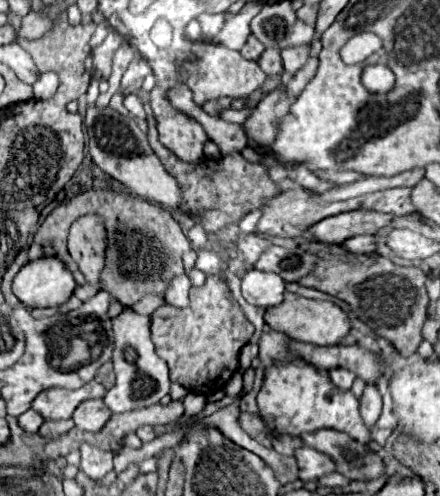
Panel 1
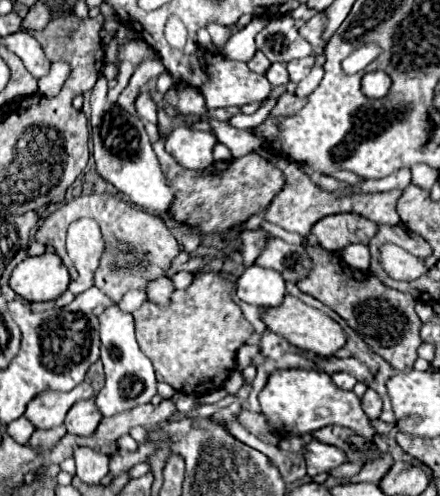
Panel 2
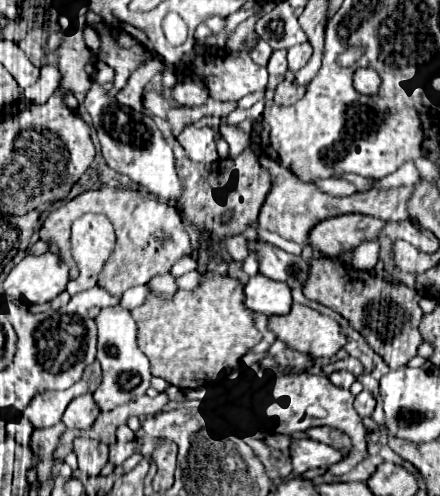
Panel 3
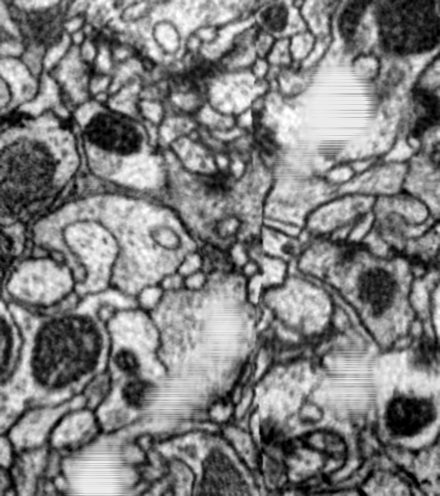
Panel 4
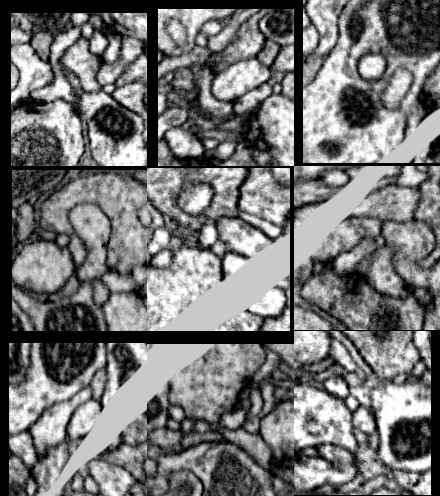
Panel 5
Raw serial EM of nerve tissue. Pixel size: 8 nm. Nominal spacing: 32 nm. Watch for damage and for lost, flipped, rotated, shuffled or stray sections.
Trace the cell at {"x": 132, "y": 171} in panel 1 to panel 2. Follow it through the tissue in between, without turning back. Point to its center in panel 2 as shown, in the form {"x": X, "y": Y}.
{"x": 123, "y": 155}

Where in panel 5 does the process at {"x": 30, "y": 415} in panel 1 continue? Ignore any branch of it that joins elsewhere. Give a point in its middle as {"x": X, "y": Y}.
{"x": 22, "y": 444}

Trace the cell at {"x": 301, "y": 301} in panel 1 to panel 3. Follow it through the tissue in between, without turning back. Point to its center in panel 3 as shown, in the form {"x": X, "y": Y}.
{"x": 302, "y": 329}

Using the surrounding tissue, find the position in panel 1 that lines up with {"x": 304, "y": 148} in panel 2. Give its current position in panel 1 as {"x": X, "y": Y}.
{"x": 296, "y": 150}

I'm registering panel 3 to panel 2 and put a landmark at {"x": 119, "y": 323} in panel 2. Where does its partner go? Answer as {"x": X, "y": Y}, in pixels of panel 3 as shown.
{"x": 117, "y": 322}

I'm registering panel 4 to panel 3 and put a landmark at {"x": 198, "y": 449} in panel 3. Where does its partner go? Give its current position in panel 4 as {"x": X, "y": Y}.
{"x": 212, "y": 479}

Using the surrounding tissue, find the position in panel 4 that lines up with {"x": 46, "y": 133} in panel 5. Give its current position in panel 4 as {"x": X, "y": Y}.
{"x": 36, "y": 148}

